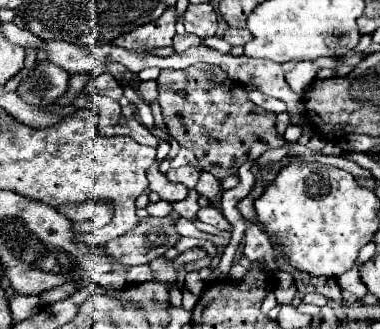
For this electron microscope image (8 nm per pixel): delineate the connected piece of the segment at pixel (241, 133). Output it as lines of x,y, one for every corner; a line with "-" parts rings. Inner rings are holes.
199,62
183,70
161,70
157,84
159,104
169,132
181,146
191,148
199,166
215,178
237,174
241,164
285,142
277,138
275,114
261,114
259,108
247,100
245,88
229,80
215,64

